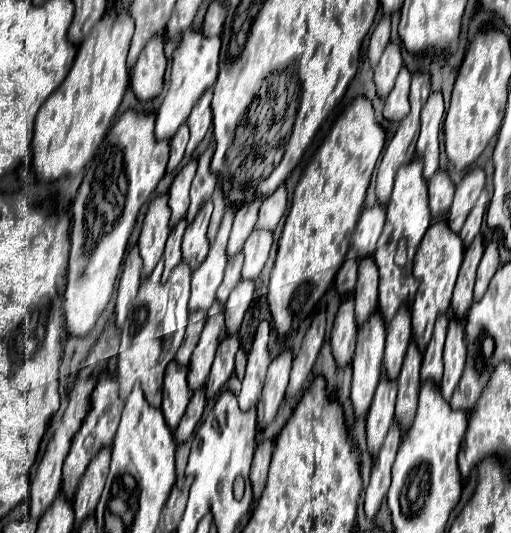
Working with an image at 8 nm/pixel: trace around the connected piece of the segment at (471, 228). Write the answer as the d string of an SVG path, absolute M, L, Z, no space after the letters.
M483 190L481 196L479 196L479 200L475 202L473 210L469 212L469 216L467 216L467 220L465 220L463 228L461 228L461 232L459 232L459 236L461 236L461 240L463 240L465 246L469 246L471 240L479 234L481 222L483 222L485 210L487 210L487 202L489 202L489 196L487 196L487 190Z

